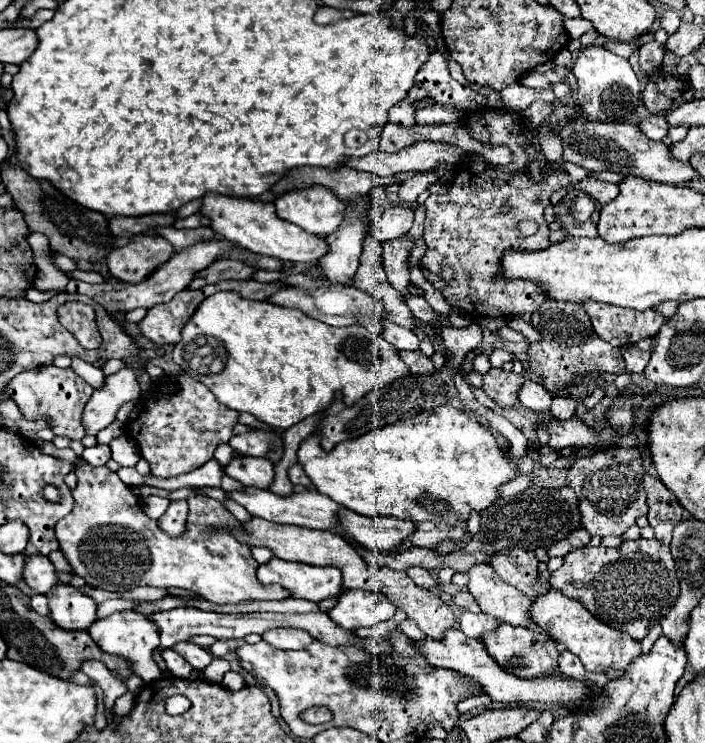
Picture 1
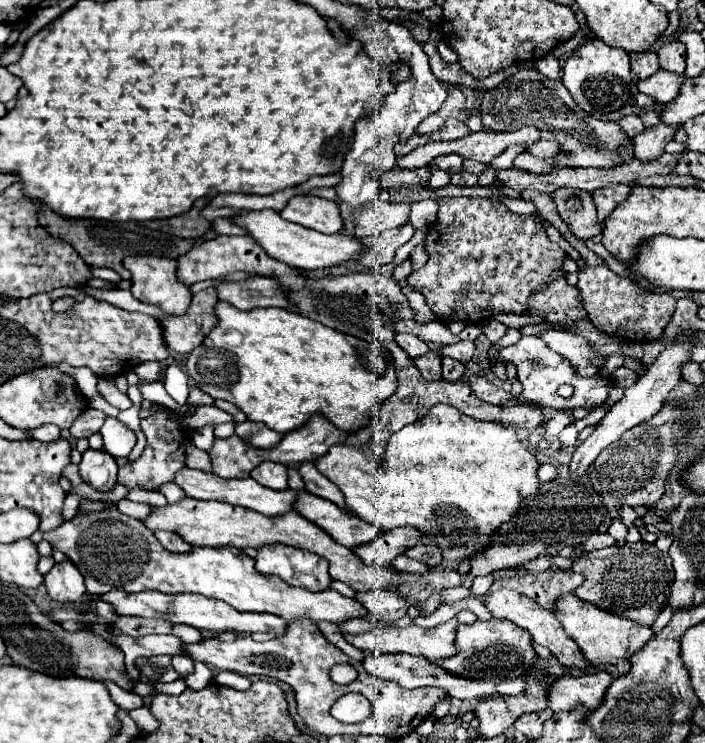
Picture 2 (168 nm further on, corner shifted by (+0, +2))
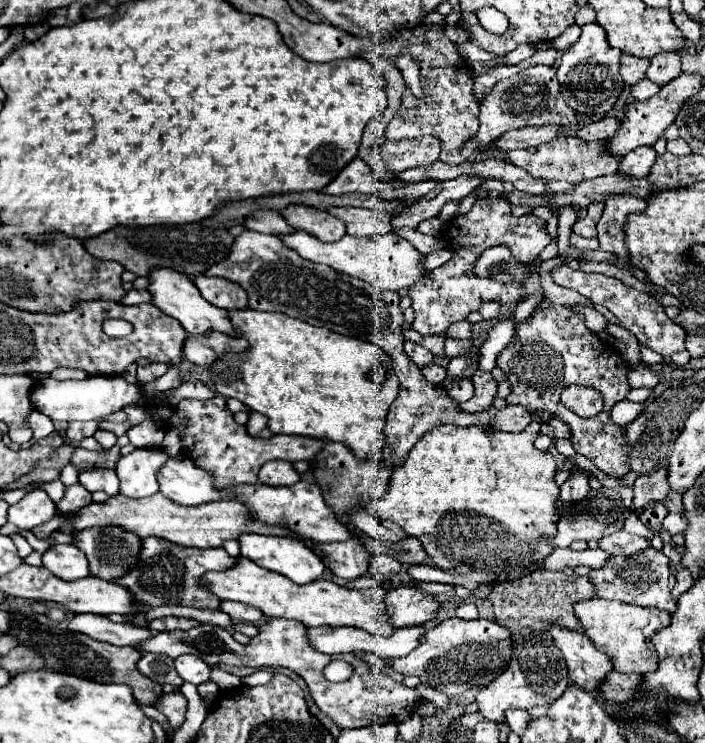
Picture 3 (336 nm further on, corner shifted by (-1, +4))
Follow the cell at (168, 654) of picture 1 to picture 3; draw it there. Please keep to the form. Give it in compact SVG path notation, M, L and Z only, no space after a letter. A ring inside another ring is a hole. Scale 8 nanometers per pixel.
M182 655L182 657L174 659L174 665L176 665L178 675L188 683L200 685L210 679L210 667L194 655Z

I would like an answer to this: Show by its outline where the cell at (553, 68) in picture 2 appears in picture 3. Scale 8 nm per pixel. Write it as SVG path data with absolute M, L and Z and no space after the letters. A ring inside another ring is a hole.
M577 24L572 25L570 29L566 29L560 37L557 37L553 41L551 41L552 47L556 50L564 51L564 49L568 49L570 45L573 45L578 41L579 36L581 34L581 27Z

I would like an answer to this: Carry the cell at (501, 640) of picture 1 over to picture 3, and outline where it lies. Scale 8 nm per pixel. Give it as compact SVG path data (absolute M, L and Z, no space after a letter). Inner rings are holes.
M454 617L438 623L434 629L428 629L422 635L422 643L418 643L418 647L406 657L382 657L382 663L390 665L404 677L416 675L424 685L438 689L448 697L456 697L472 687L486 687L494 681L494 677L498 677L498 673L502 673L502 669L506 669L512 653L510 635L510 629L498 625L496 621L462 621Z

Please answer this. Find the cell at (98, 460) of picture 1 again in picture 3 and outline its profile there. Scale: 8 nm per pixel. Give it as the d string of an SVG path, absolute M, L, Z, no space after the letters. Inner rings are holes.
M88 469L80 473L80 483L90 491L104 491L108 495L118 495L118 477L110 469Z

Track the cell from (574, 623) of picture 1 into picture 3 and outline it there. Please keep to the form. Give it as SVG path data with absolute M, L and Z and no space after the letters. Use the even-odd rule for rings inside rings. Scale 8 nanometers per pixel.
M590 599L580 601L576 607L576 617L584 625L584 633L590 637L590 641L604 651L612 663L614 669L620 673L648 673L658 667L658 655L654 655L652 637L670 625L672 617L666 611L660 609L646 609L646 607L634 607L620 601L606 601L606 599Z

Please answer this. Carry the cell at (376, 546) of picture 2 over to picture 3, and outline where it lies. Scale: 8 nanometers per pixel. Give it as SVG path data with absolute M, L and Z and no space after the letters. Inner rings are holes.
M356 539L342 543L316 543L314 547L324 553L326 567L338 577L356 579L370 569L370 553Z

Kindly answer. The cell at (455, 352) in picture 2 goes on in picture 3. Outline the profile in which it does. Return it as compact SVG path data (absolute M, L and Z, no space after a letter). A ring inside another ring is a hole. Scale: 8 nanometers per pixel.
M462 320L452 324L446 336L452 337L454 339L472 339L472 325L467 320Z

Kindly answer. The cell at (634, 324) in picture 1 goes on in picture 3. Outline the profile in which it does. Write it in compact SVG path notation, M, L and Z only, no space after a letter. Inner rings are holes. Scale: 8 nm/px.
M566 263L554 267L550 273L552 273L554 283L558 283L560 287L576 289L578 293L582 293L588 299L592 299L592 303L604 305L610 313L614 313L620 319L620 325L624 329L628 329L638 339L640 345L644 345L644 347L660 353L662 357L670 357L672 353L678 353L678 351L684 349L686 331L680 325L676 325L664 313L664 307L660 303L656 303L652 295L642 293L642 291L636 291L636 289L624 285L622 281L612 279L612 277L606 277L606 275L600 275L600 273L584 273L584 271L570 269Z

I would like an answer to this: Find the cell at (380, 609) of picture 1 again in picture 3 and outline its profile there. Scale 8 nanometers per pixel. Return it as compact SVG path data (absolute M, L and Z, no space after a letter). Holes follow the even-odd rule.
M400 586L390 589L386 598L386 611L389 621L395 628L426 625L438 619L440 599L420 591L416 587Z

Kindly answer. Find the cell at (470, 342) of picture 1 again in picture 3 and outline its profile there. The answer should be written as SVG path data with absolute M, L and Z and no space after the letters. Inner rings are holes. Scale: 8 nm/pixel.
M450 381L450 385L448 385L448 389L446 389L446 393L456 401L456 403L464 403L464 401L468 401L472 395L474 395L474 385L472 385L472 381Z

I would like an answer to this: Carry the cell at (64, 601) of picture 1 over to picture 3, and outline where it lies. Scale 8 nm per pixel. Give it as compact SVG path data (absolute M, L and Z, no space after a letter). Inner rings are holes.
M52 545L42 555L42 565L64 581L76 581L90 575L86 555L76 545Z

